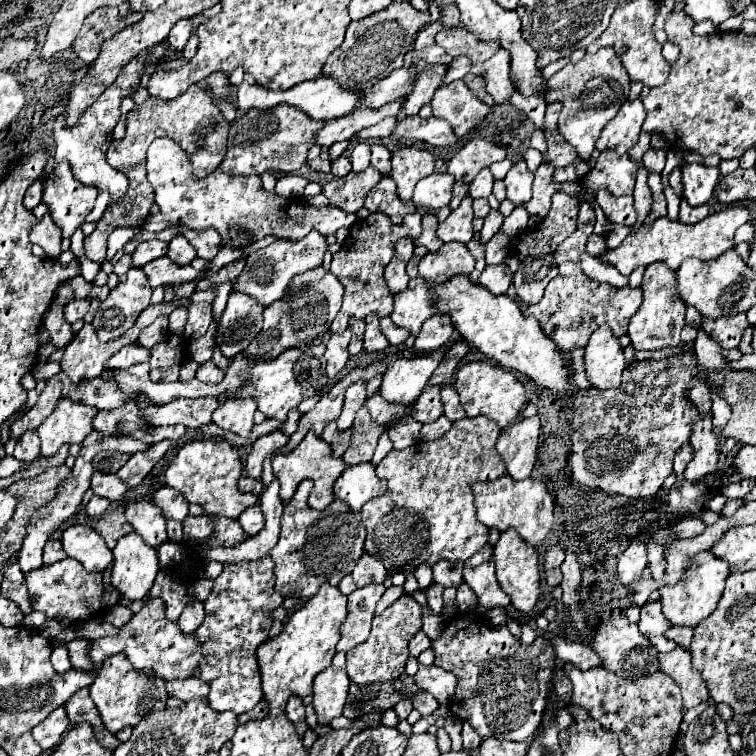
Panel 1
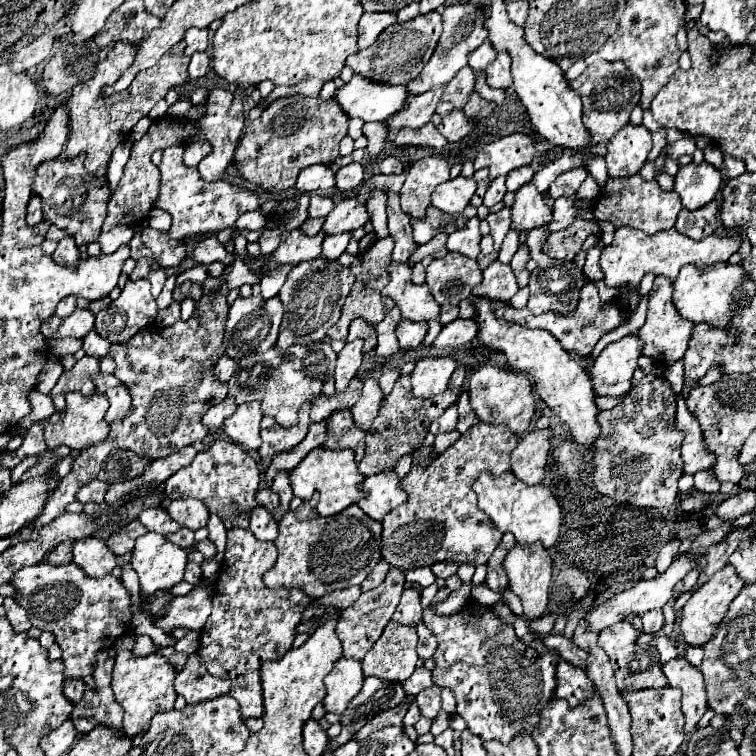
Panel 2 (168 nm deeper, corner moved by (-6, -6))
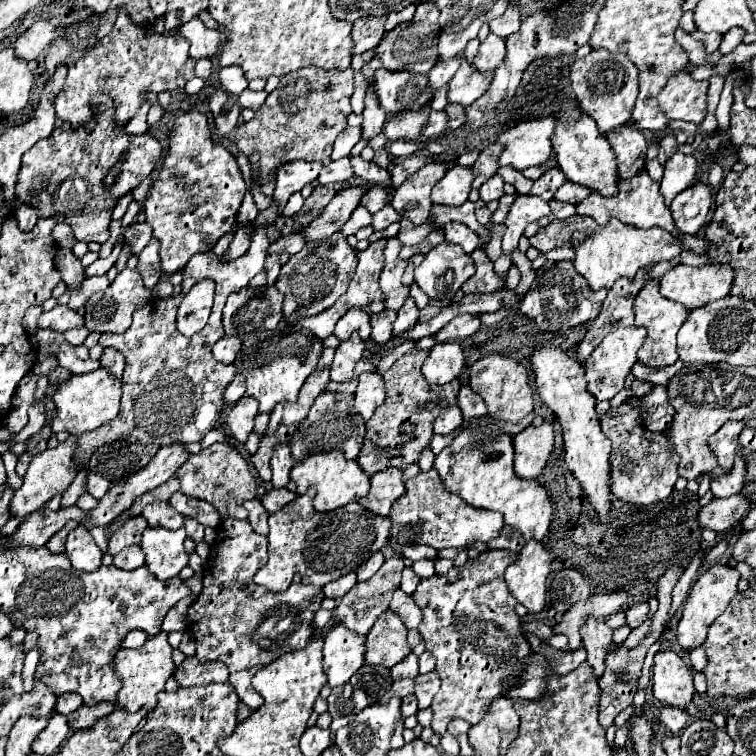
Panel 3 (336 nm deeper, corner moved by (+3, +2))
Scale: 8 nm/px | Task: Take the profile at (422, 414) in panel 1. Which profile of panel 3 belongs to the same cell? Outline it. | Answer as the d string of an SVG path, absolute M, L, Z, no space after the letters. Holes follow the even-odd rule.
M449 406L435 422L433 422L433 432L435 434L449 434L455 428L459 428L459 424L463 422L461 410L457 406Z

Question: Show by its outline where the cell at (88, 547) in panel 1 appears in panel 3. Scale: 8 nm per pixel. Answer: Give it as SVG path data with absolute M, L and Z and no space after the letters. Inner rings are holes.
M77 526L67 536L65 554L71 560L71 564L83 572L95 572L101 566L103 552L97 548L91 532L83 526Z

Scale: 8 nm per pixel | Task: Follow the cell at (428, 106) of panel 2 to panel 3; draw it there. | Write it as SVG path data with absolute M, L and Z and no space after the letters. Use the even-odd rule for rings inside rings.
M453 58L451 62L437 62L431 70L429 70L429 74L427 74L427 78L429 78L429 88L435 92L435 90L439 90L441 86L445 86L451 78L453 78L453 74L455 74L455 70L459 68L459 64L463 62L463 58Z

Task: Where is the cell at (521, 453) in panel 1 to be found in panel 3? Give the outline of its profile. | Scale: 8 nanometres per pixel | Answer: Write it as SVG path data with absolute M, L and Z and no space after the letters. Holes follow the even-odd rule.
M549 422L527 426L523 432L513 436L513 448L515 474L519 478L537 478L553 450L553 426Z

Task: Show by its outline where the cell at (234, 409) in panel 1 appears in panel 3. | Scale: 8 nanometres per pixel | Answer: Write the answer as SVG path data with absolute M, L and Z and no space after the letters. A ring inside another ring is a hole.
M243 396L243 398L239 398L239 400L233 404L233 408L227 412L225 422L227 422L229 430L231 430L231 436L233 436L235 440L239 440L241 444L247 440L249 432L253 430L253 418L255 418L255 414L257 414L257 406L259 406L259 404L255 402L255 398Z

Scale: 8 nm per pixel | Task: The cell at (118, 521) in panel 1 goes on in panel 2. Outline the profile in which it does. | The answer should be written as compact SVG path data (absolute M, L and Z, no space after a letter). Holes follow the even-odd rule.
M132 520L126 528L122 528L116 534L112 534L106 544L116 556L124 556L126 552L132 552L132 546L134 546L136 538L144 536L146 532L148 532L148 528L144 528L140 520Z

